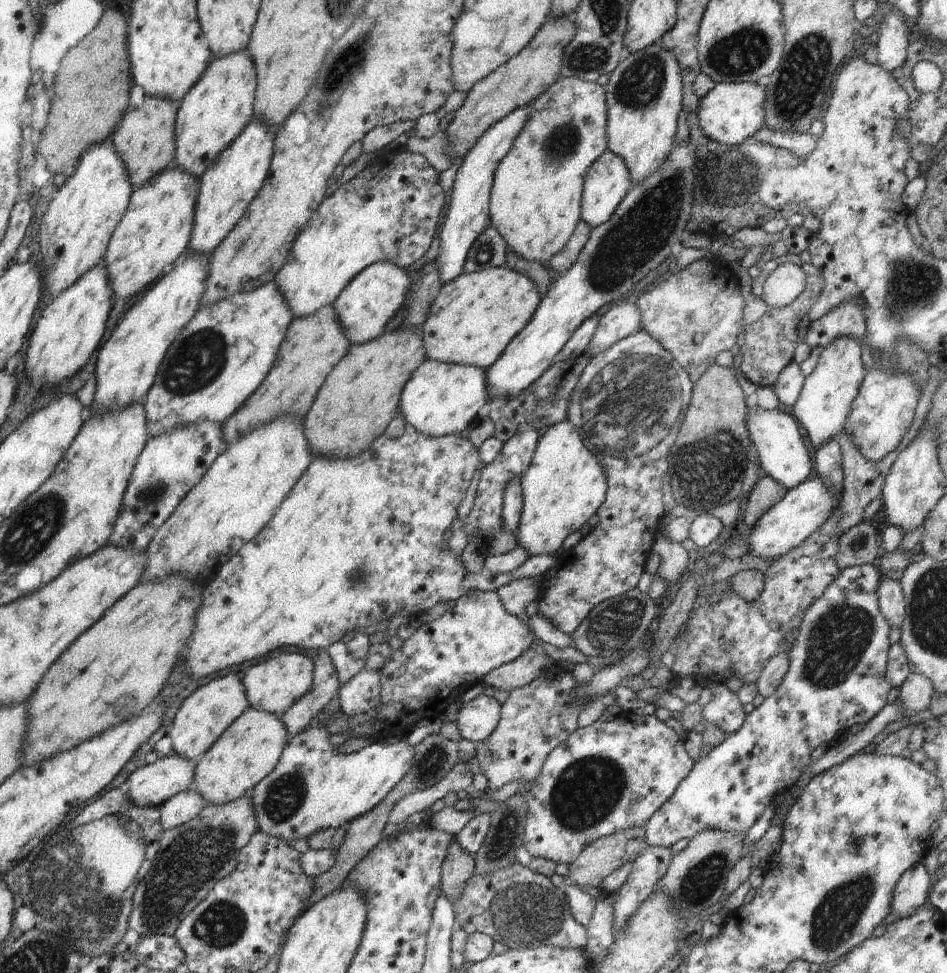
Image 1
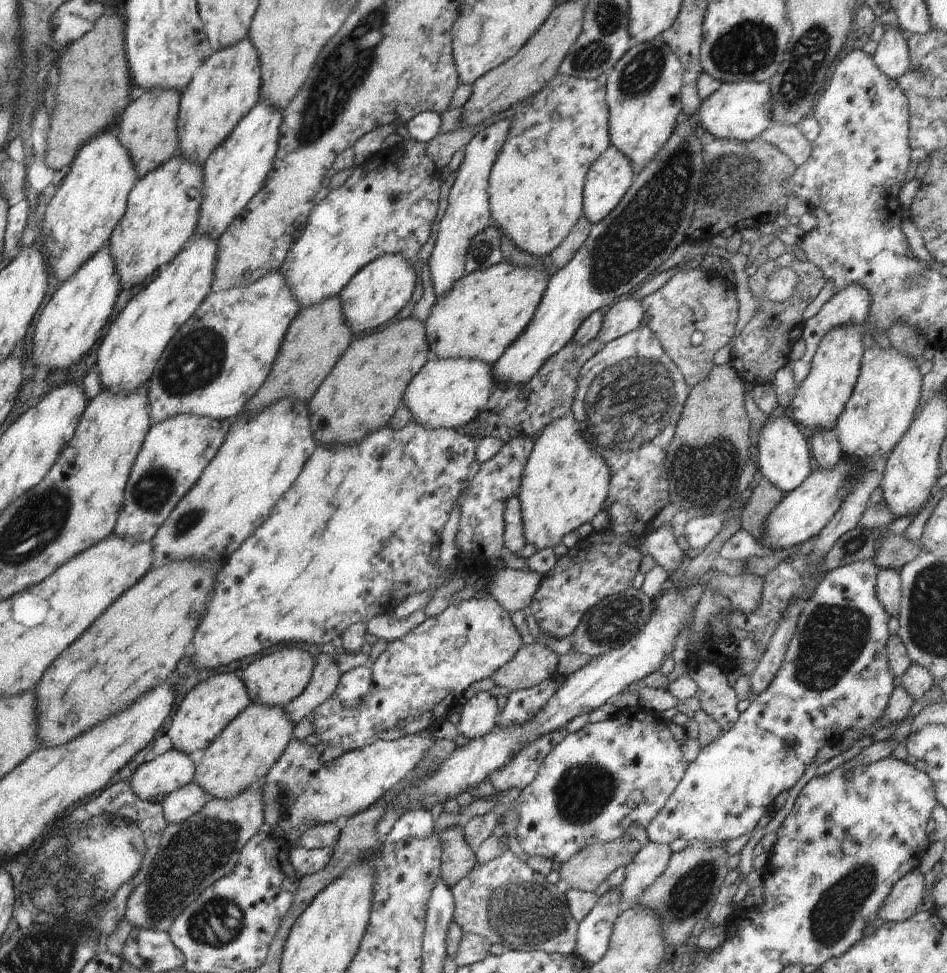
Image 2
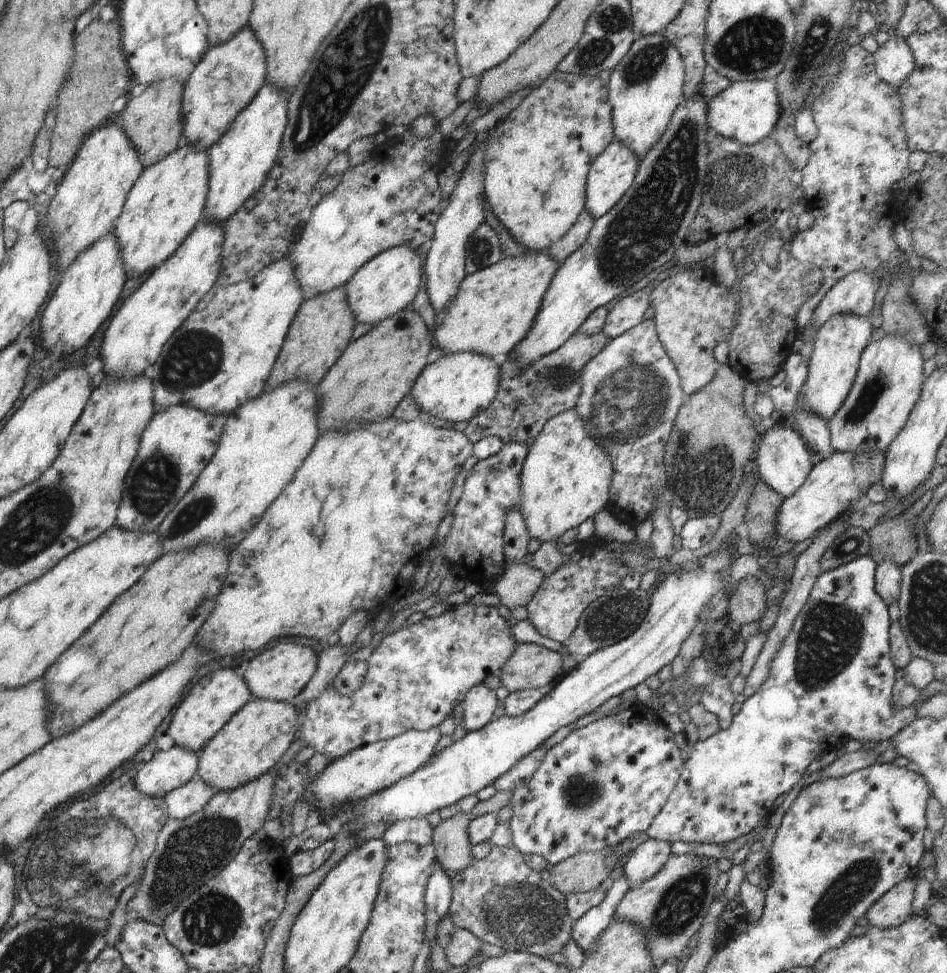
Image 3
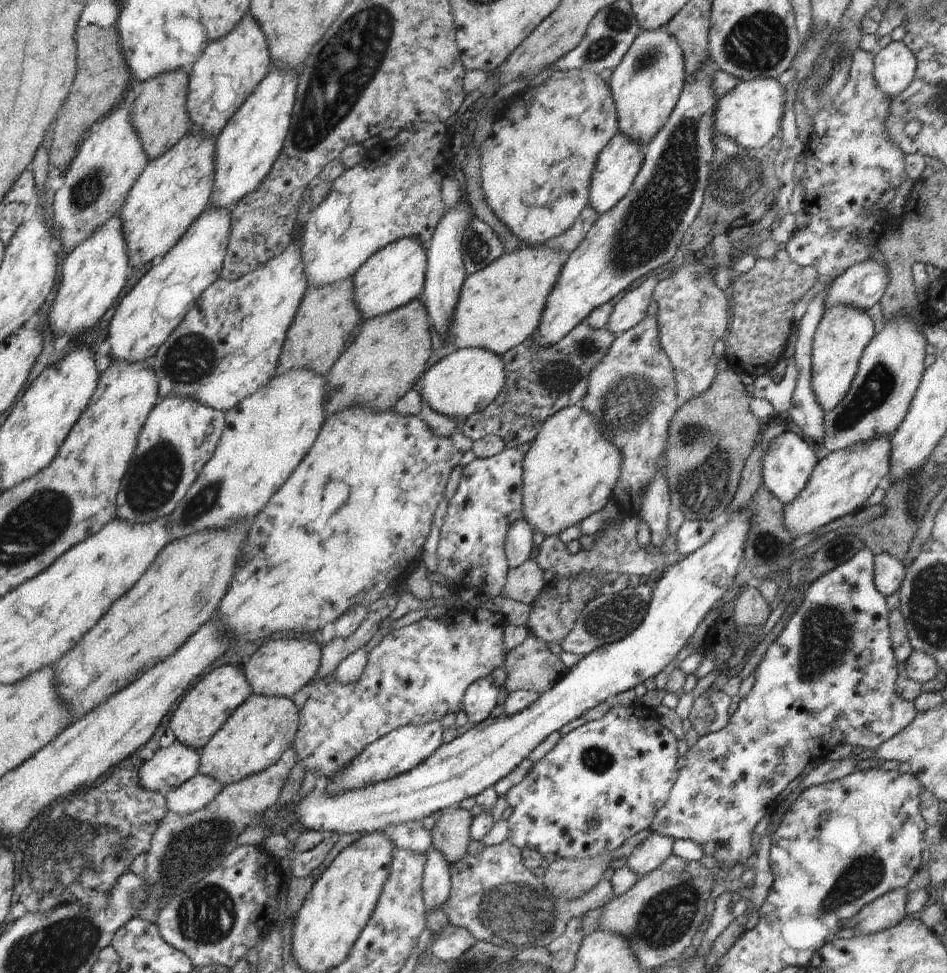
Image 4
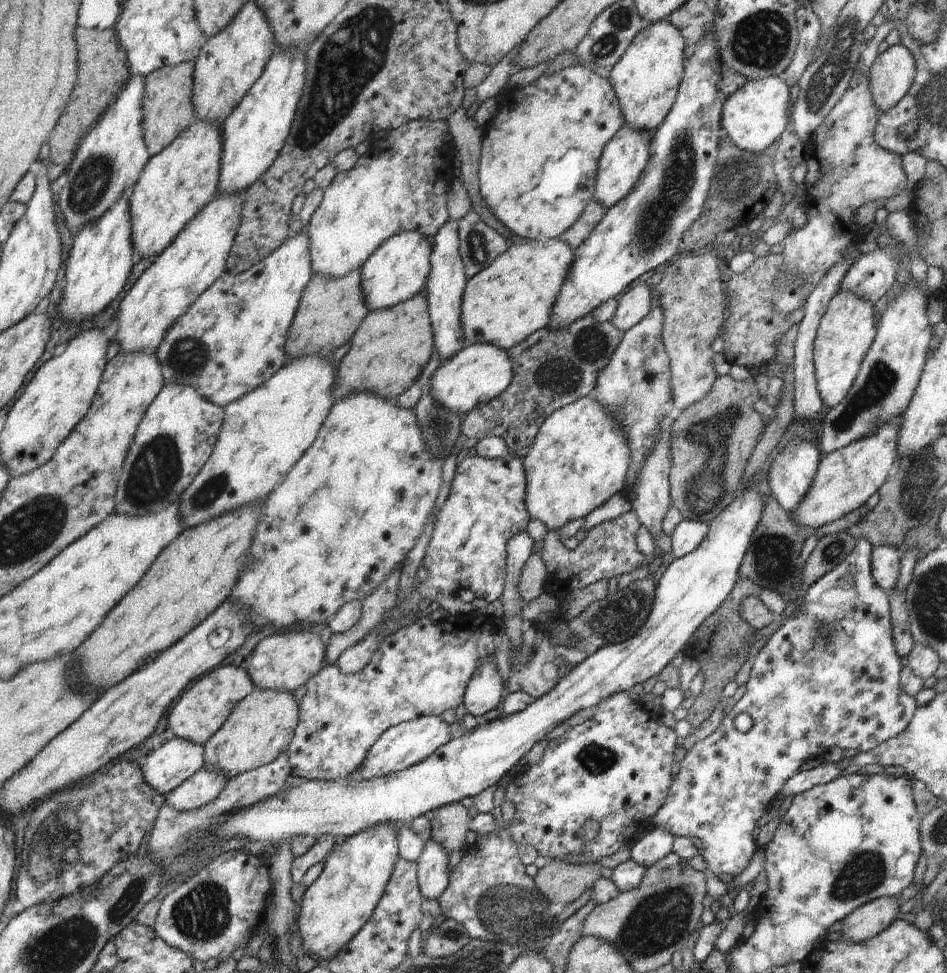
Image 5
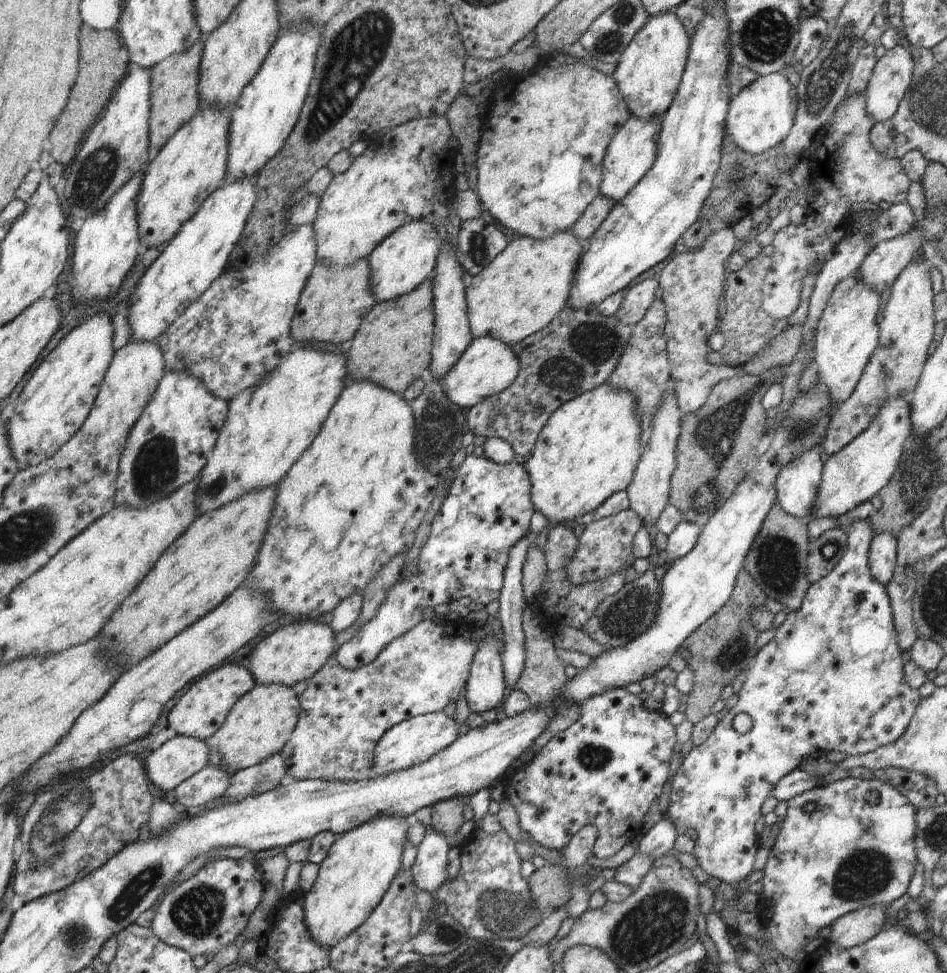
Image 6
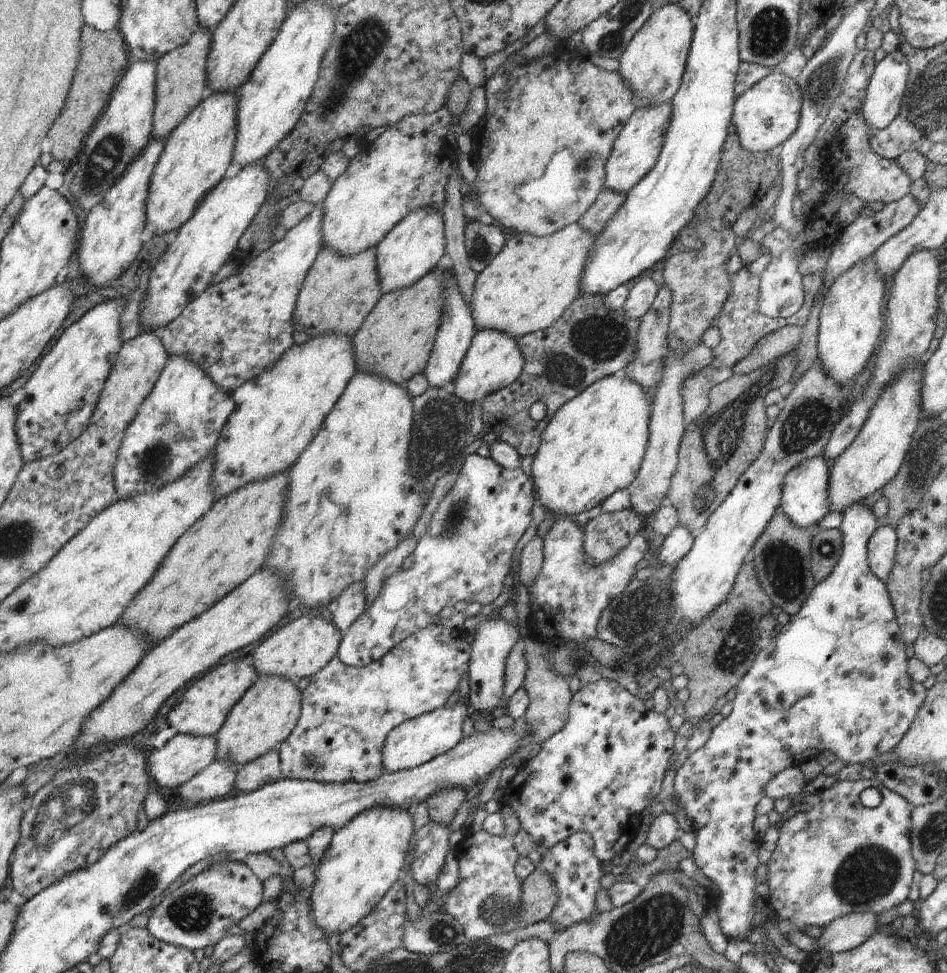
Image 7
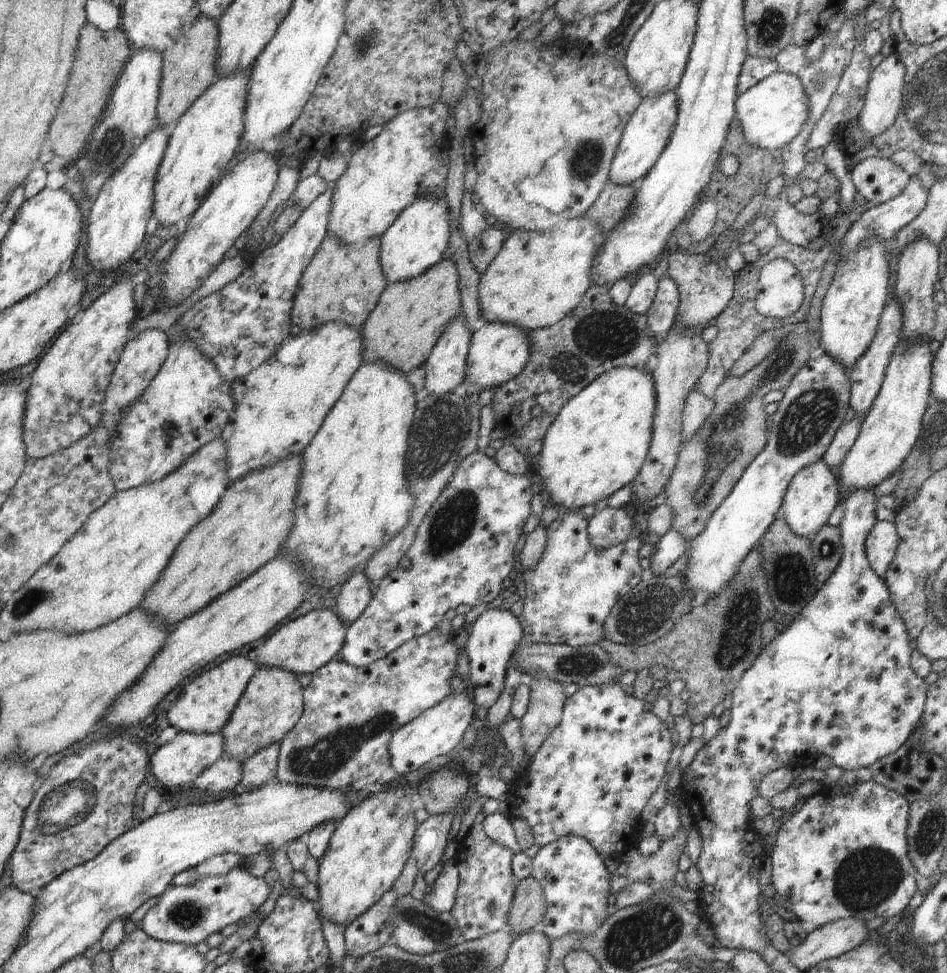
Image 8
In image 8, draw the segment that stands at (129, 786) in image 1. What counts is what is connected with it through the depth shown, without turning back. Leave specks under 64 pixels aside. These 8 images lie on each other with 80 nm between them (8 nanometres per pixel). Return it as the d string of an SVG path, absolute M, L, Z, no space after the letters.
M179 733L168 743L160 748L152 748L149 757L149 770L160 780L160 784L169 791L180 788L184 784L191 784L195 778L211 767L223 756L223 736L220 733L201 734Z

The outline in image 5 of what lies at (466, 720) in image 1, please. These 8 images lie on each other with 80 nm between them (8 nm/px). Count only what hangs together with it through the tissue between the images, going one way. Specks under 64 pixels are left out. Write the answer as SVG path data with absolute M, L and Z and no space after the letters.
M495 662L480 665L472 675L463 696L463 704L468 714L484 720L486 714L490 714L502 700L504 687L505 682L496 670Z

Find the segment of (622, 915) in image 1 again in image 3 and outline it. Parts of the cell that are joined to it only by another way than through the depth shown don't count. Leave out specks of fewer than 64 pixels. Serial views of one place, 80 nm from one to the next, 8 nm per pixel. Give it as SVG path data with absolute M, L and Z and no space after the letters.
M648 838L639 844L623 866L629 890L650 880L664 866L671 854L671 844L664 841Z

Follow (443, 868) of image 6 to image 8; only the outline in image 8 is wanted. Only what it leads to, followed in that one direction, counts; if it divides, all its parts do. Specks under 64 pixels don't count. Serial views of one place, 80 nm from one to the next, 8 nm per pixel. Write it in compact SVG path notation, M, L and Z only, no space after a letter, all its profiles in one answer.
M468 799L461 801L454 812L451 811L445 815L430 815L427 820L417 826L411 857L416 860L420 874L425 875L441 862L454 814L459 809L465 810L469 802Z

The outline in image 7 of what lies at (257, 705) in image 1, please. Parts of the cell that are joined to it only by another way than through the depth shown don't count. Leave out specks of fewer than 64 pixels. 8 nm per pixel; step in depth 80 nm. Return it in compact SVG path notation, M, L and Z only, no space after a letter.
M304 616L294 619L256 646L251 653L252 666L259 678L282 677L296 682L301 678L311 677L324 668L337 654L342 637L343 632L324 618Z

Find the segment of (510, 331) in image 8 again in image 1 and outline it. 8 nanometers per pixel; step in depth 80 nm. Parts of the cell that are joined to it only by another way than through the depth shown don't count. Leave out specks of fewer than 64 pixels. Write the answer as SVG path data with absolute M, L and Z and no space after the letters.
M426 358L409 376L400 395L399 412L410 430L431 437L458 435L488 404L485 369L441 363Z

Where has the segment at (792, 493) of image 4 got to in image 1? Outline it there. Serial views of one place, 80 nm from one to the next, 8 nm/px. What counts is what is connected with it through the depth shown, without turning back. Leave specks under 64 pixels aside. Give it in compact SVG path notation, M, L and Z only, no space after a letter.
M759 405L747 407L747 429L749 435L758 450L758 463L771 479L776 480L783 487L790 489L802 484L808 474L812 472L814 461L808 454L808 448L804 445L798 419L790 413L780 409L763 409Z

